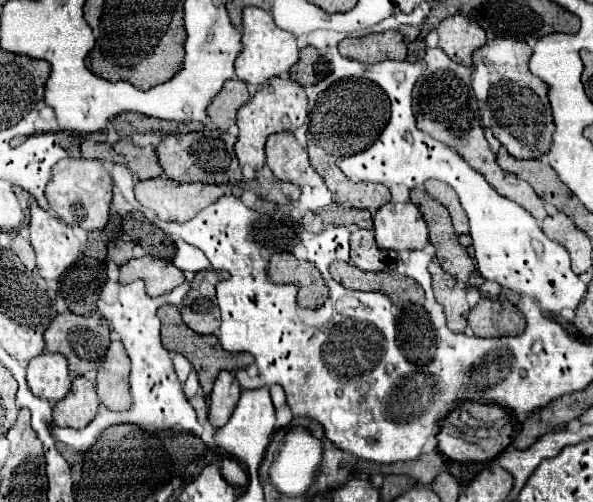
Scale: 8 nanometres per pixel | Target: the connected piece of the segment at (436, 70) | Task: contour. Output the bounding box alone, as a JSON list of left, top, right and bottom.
[412,47,546,219]

